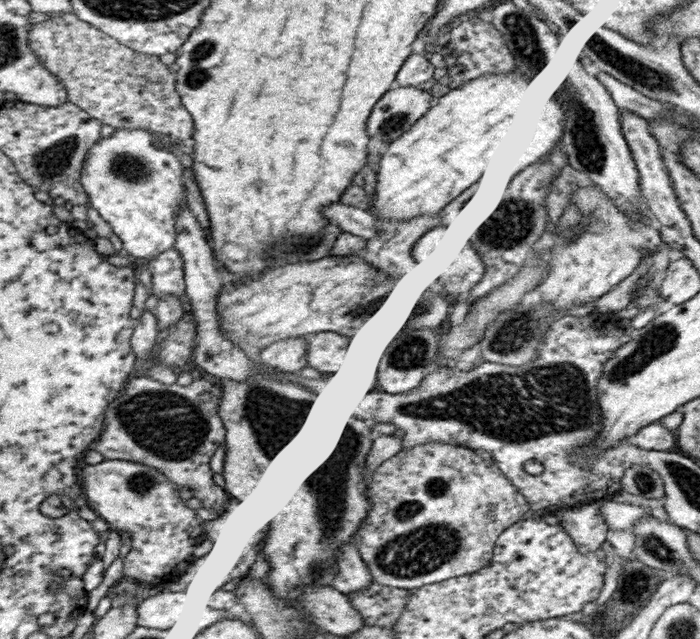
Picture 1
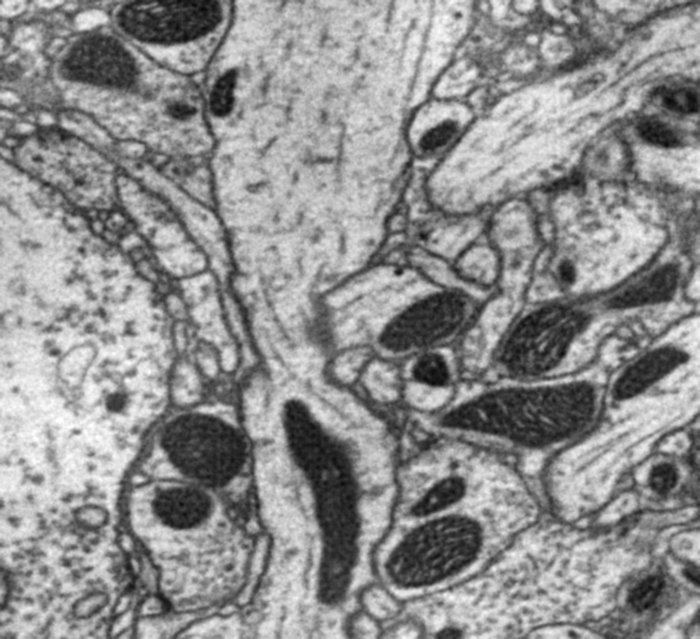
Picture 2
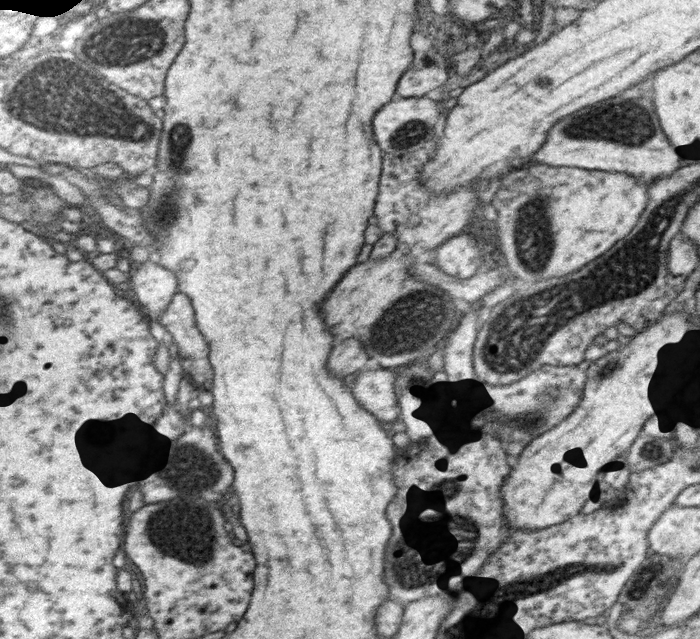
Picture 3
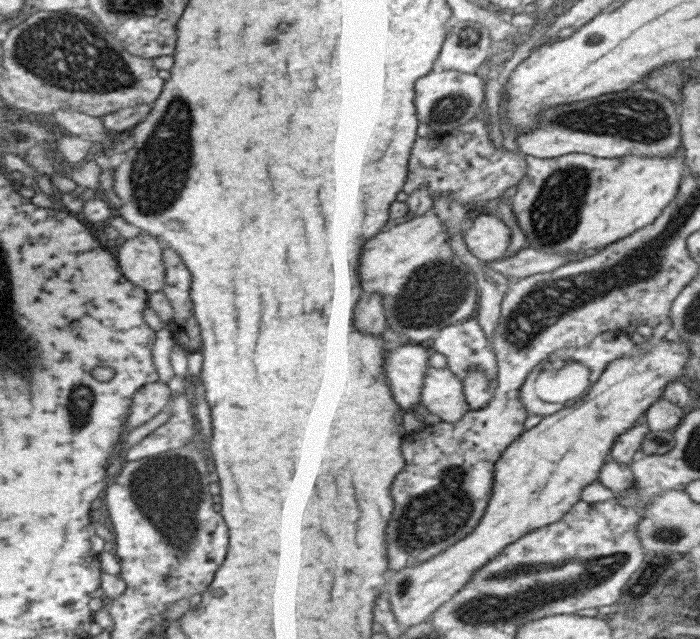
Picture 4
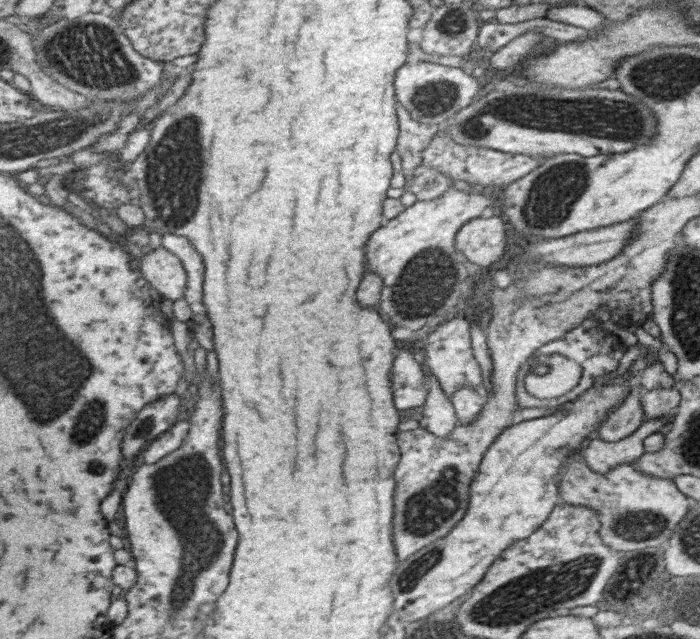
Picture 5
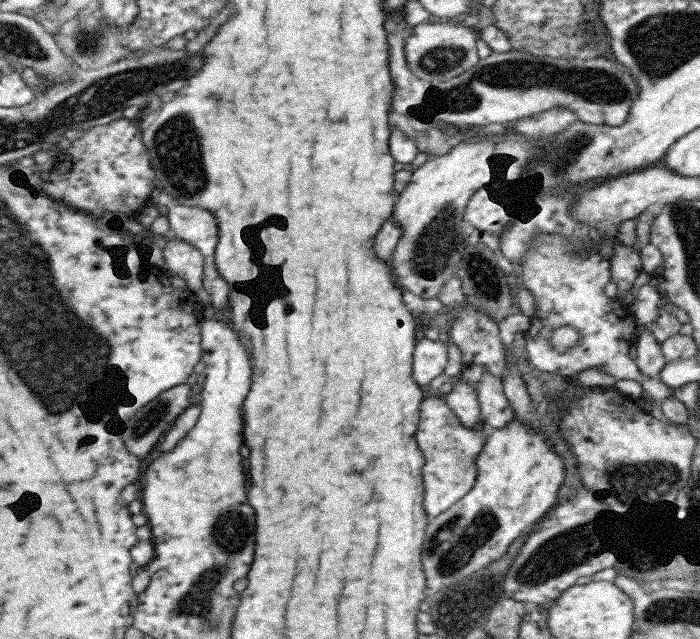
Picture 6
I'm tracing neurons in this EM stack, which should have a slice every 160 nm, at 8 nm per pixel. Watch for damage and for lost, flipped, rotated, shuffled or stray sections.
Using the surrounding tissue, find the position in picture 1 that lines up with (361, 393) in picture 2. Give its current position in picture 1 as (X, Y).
(322, 367)

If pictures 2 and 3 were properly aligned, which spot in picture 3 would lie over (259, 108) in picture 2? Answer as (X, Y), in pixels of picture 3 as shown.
(219, 127)

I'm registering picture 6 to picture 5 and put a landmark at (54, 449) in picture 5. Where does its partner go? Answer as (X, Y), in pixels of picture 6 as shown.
(70, 433)

